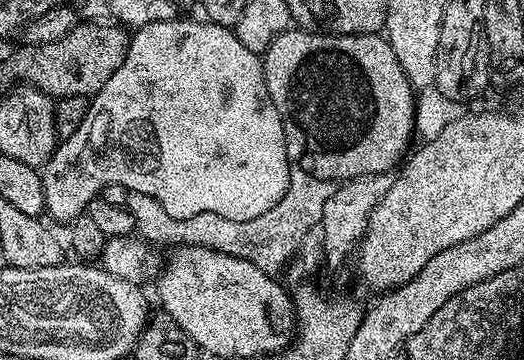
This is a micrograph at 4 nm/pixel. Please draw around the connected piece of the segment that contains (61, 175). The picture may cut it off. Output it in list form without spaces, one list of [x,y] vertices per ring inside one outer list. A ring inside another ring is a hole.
[[[206,19],[199,20],[166,20],[165,22],[149,22],[143,28],[134,29],[131,36],[131,45],[127,47],[125,62],[117,66],[113,78],[101,86],[101,90],[90,97],[85,118],[81,118],[81,126],[73,130],[56,147],[51,159],[43,165],[41,175],[43,178],[43,194],[45,196],[45,212],[55,220],[70,222],[79,215],[86,213],[89,201],[96,199],[105,186],[125,186],[128,193],[135,193],[139,197],[156,199],[165,208],[169,218],[191,218],[202,211],[221,214],[223,218],[232,219],[233,222],[245,222],[246,219],[257,217],[257,214],[269,210],[279,202],[286,187],[289,186],[290,170],[293,167],[287,158],[285,146],[285,130],[281,126],[281,114],[277,114],[277,106],[269,98],[269,90],[265,86],[263,61],[260,53],[245,50],[236,38],[231,28],[223,28],[219,24],[212,24]]]

